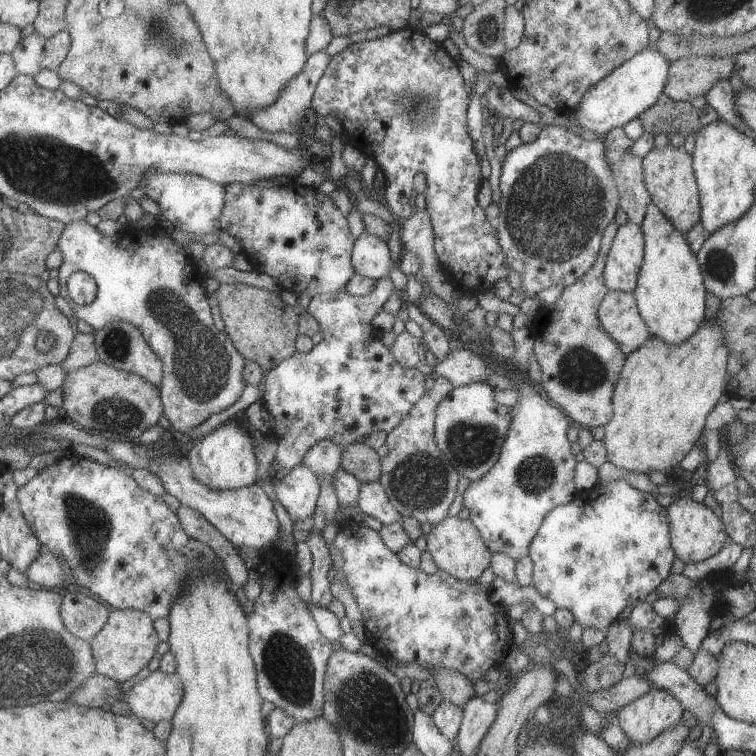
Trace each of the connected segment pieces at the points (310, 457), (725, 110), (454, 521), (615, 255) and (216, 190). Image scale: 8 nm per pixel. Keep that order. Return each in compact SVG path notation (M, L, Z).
M320 439L310 446L299 465L305 465L317 478L332 476L340 467L343 447Z
M727 79L715 81L711 88L704 94L704 99L721 119L725 119L734 126L741 134L754 138L752 130L742 123L740 116L735 112L733 90Z
M458 517L444 518L439 524L431 526L426 537L426 550L432 556L436 568L450 577L462 581L475 581L487 566L490 565L492 553L485 546L477 529L469 519Z
M627 220L617 227L602 272L608 290L634 290L643 249L644 238L640 225Z
M152 172L138 180L136 188L155 201L161 218L171 222L175 230L196 234L211 234L220 228L219 217L224 205L225 186L196 174Z

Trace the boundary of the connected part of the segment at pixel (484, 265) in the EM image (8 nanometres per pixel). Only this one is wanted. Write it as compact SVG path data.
M405 26L404 28L397 28L395 31L390 31L387 35L376 38L371 41L358 41L351 43L347 48L341 52L333 55L330 58L329 64L326 66L324 75L317 80L313 96L311 96L311 108L315 114L325 118L327 114L332 114L335 118L340 120L342 133L347 138L347 143L353 147L357 147L365 157L373 158L376 165L381 170L384 176L383 187L387 190L387 194L383 196L385 200L411 200L411 182L412 177L417 172L422 172L426 180L426 188L422 195L424 196L424 210L429 215L429 220L434 234L433 246L436 254L436 259L446 276L446 279L452 284L456 291L460 291L462 296L474 296L491 290L492 286L501 279L505 279L510 270L506 256L501 250L498 243L498 236L494 228L494 223L489 223L485 219L485 212L477 204L477 191L483 178L479 174L480 152L478 145L474 144L467 133L467 104L471 94L467 94L465 84L459 73L459 67L456 60L447 54L443 45L429 40L421 31L413 26Z

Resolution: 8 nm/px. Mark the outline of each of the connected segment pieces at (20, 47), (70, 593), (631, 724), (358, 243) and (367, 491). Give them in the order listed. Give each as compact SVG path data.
M59 31L50 37L32 33L22 37L10 52L17 73L36 75L40 70L56 68L65 60L70 47L70 34Z
M63 590L60 617L67 630L88 643L107 620L107 608L84 590Z
M651 687L617 711L623 734L631 743L648 743L683 716L681 703L665 689Z
M363 231L354 239L350 263L356 274L373 280L387 277L392 264L387 243L378 236Z
M377 481L359 485L356 503L359 511L372 516L382 525L395 523L400 516L387 500L383 487Z

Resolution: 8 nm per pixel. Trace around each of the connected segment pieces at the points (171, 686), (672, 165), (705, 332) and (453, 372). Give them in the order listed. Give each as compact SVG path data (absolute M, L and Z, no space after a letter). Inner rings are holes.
M156 669L138 680L124 694L124 701L139 721L167 721L182 700L183 687L179 675Z
M667 143L661 149L653 147L642 157L642 169L650 202L685 235L689 228L700 220L699 193L692 169L692 156L683 149L683 146L674 147Z
M717 318L703 319L695 332L681 343L670 345L651 335L633 352L626 355L612 394L612 417L603 427L602 438L606 460L625 471L638 473L658 470L672 475L678 462L693 448L702 436L707 414L724 394L728 348L725 331Z
M457 347L450 349L445 357L436 361L434 373L446 378L454 387L460 387L486 381L487 367L487 362L479 354L465 347Z

